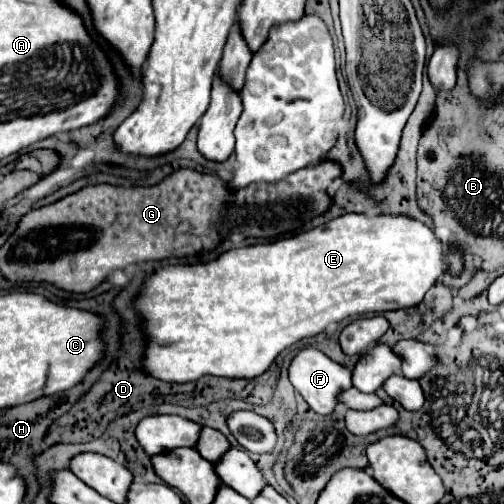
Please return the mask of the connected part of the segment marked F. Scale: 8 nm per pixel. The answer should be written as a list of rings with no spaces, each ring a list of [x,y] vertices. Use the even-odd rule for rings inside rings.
[[[304,347],[296,353],[296,357],[292,359],[292,363],[288,367],[288,377],[290,377],[290,383],[294,385],[294,389],[304,397],[304,401],[320,415],[330,415],[338,407],[336,395],[340,391],[352,387],[350,369],[332,361],[330,357],[326,357],[316,347]]]

